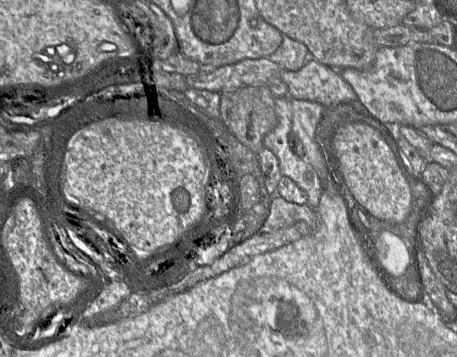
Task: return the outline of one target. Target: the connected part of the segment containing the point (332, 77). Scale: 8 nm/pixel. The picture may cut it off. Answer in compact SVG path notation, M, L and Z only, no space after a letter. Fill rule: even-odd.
M316 59L309 60L297 71L281 70L279 78L287 85L291 99L316 102L325 108L357 99L352 86L337 69Z

